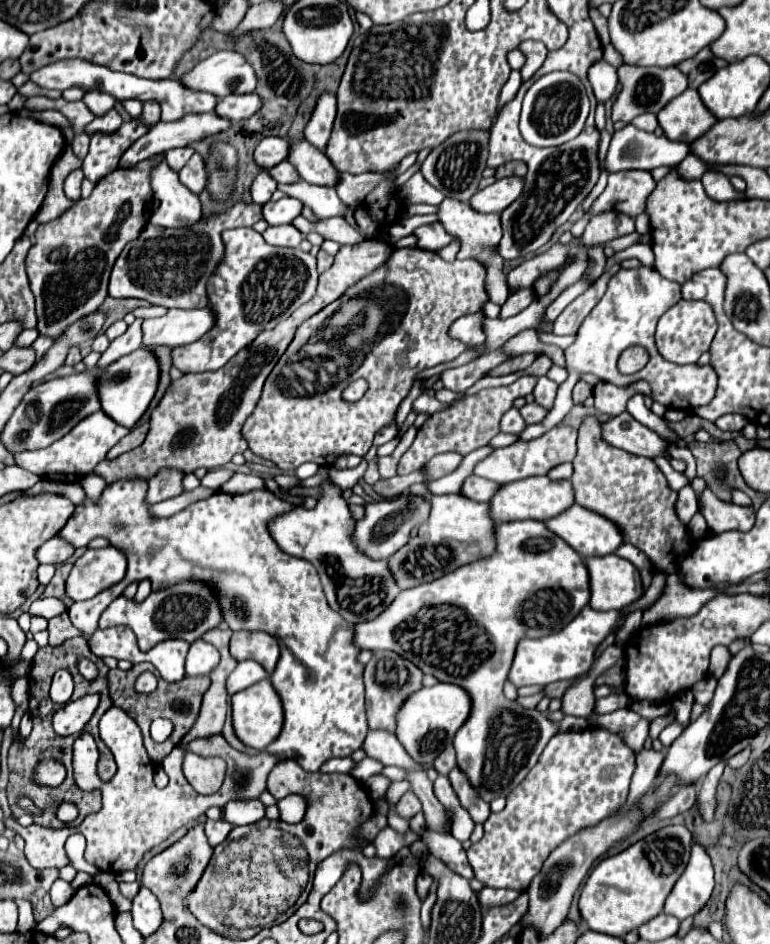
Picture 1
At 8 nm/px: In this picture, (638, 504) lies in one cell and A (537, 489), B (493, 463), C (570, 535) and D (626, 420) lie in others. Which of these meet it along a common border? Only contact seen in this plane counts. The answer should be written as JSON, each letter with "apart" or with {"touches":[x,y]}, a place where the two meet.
{"A":{"touches":[573,490]},"B":{"touches":[576,446]},"C":{"touches":[604,517]},"D":{"touches":[620,448]}}

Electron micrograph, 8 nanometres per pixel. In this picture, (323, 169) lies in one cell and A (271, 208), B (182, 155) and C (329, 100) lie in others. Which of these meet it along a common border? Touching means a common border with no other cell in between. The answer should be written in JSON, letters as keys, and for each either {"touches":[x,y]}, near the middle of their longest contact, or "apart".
{"A":"apart","B":"apart","C":{"touches":[313,145]}}

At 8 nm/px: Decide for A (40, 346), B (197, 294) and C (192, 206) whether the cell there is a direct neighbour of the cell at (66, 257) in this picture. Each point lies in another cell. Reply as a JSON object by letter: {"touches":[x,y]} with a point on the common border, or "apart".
{"A":{"touches":[47,336]},"B":{"touches":[120,254]},"C":{"touches":[150,184]}}

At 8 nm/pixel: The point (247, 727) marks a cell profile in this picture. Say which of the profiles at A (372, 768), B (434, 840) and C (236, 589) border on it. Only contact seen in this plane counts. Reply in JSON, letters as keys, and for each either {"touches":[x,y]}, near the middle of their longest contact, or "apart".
{"A":"apart","B":"apart","C":{"touches":[283,713]}}

